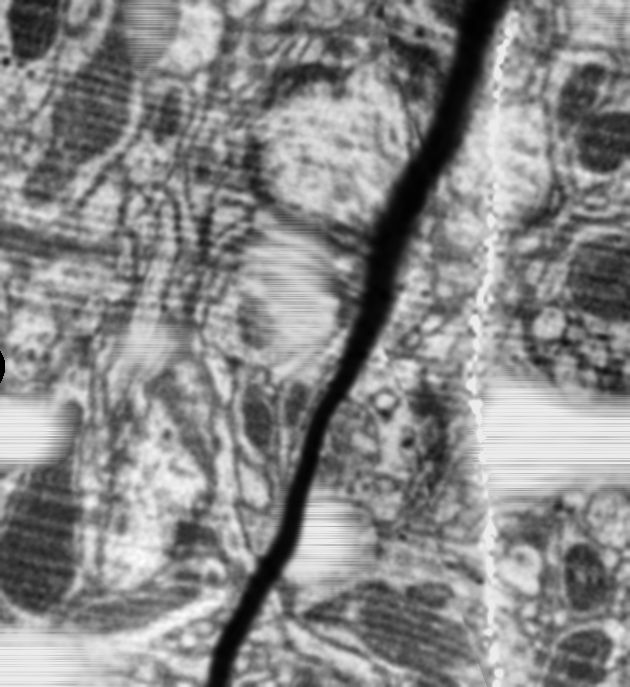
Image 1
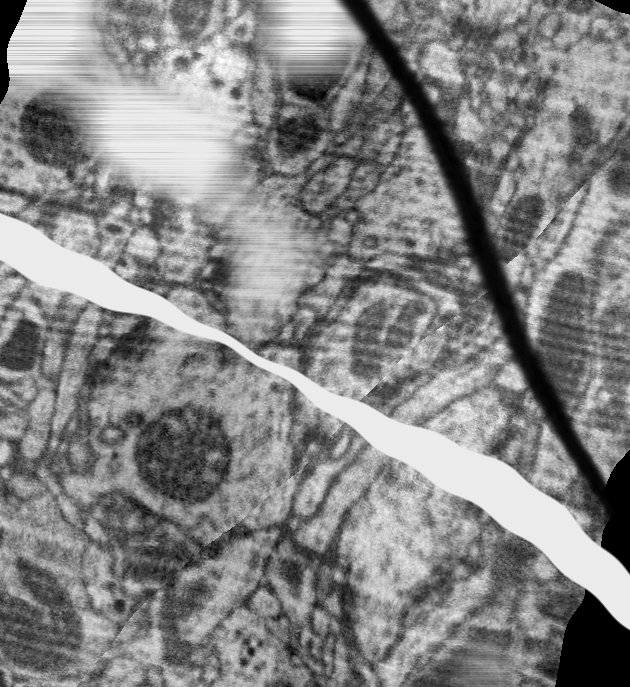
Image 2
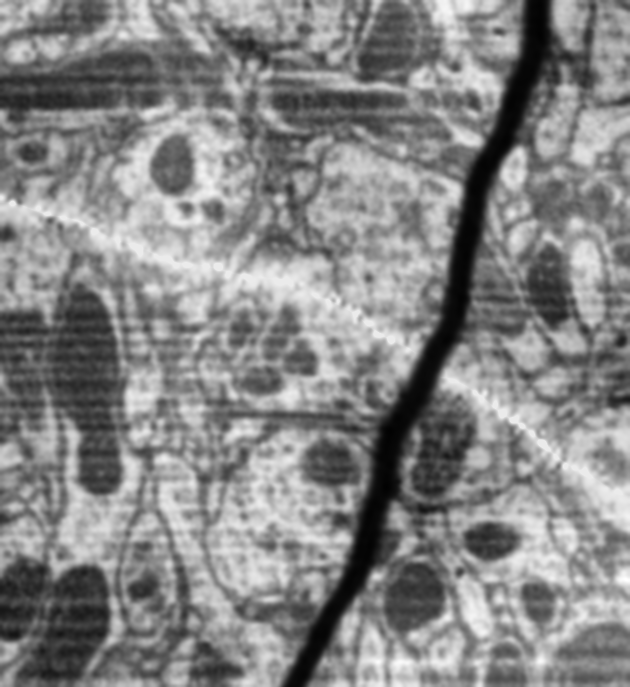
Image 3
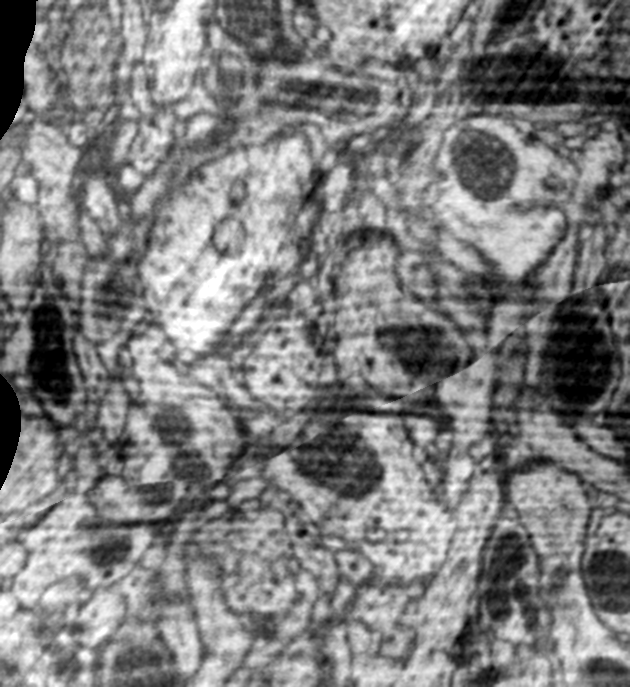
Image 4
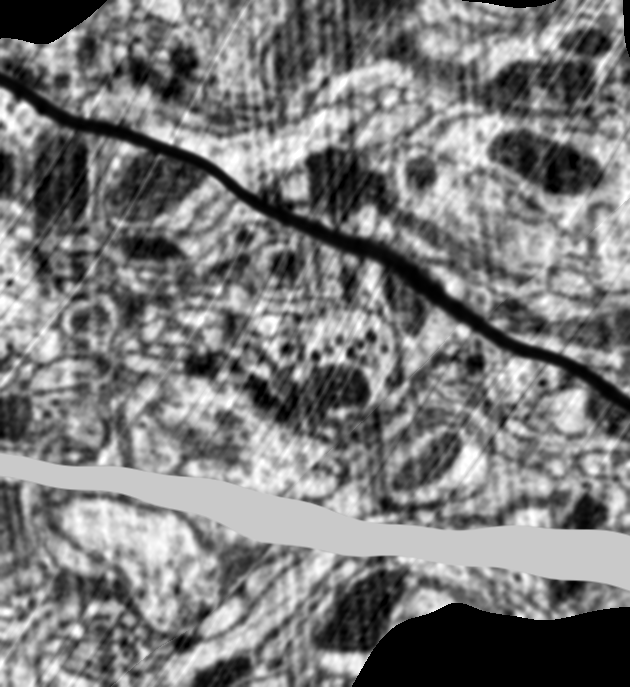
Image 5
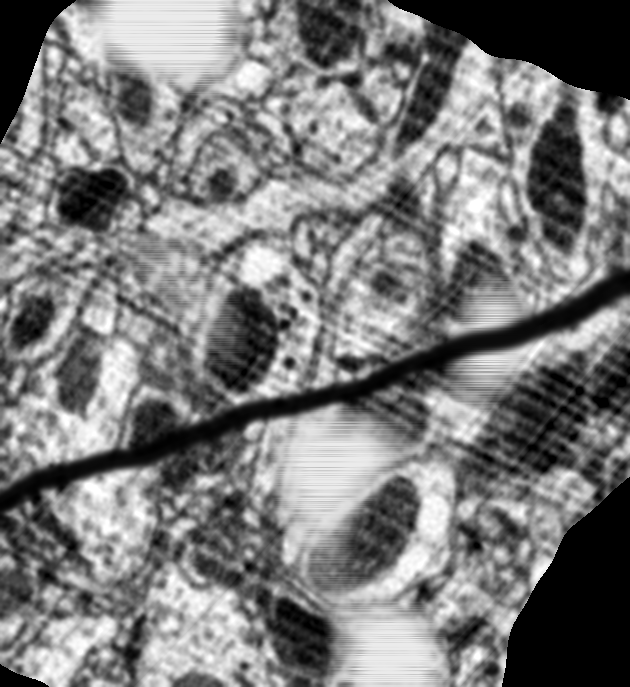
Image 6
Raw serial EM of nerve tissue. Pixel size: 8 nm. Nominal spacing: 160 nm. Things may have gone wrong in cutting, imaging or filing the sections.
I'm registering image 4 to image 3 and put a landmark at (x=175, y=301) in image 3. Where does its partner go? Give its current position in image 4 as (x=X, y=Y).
(x=522, y=273)

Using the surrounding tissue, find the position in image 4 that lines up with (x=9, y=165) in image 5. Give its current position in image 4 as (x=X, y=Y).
(x=506, y=25)

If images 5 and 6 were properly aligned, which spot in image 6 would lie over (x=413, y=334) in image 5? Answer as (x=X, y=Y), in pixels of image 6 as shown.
(x=314, y=273)

